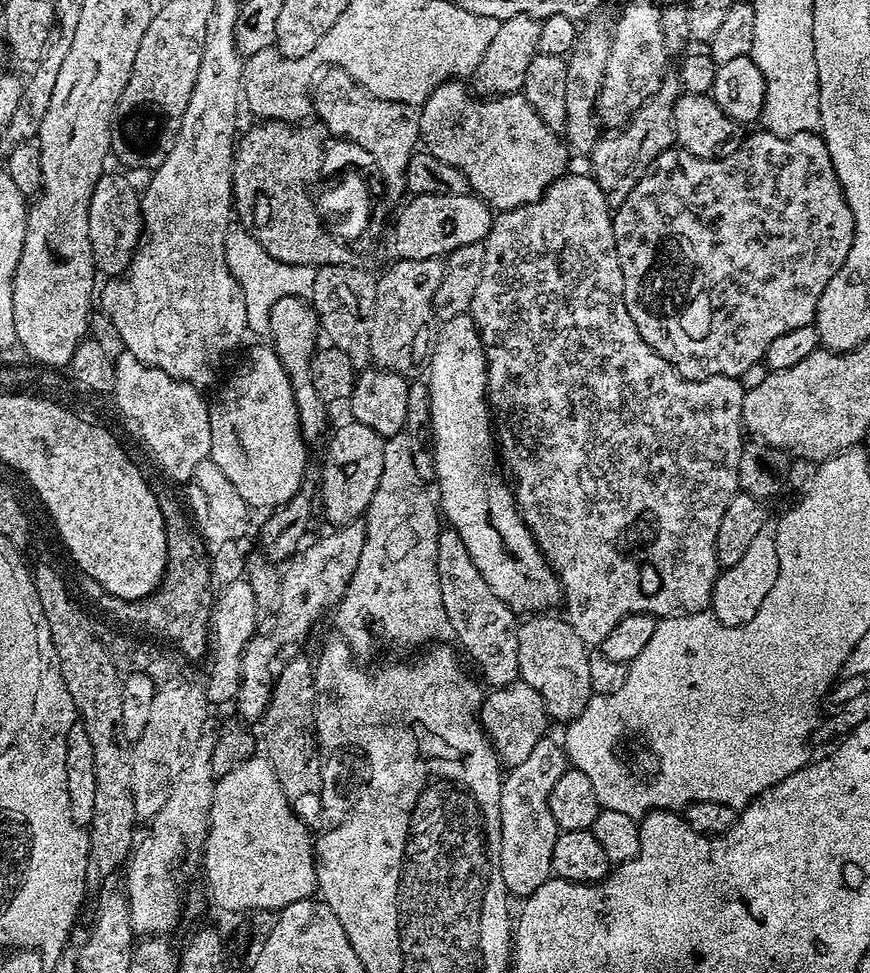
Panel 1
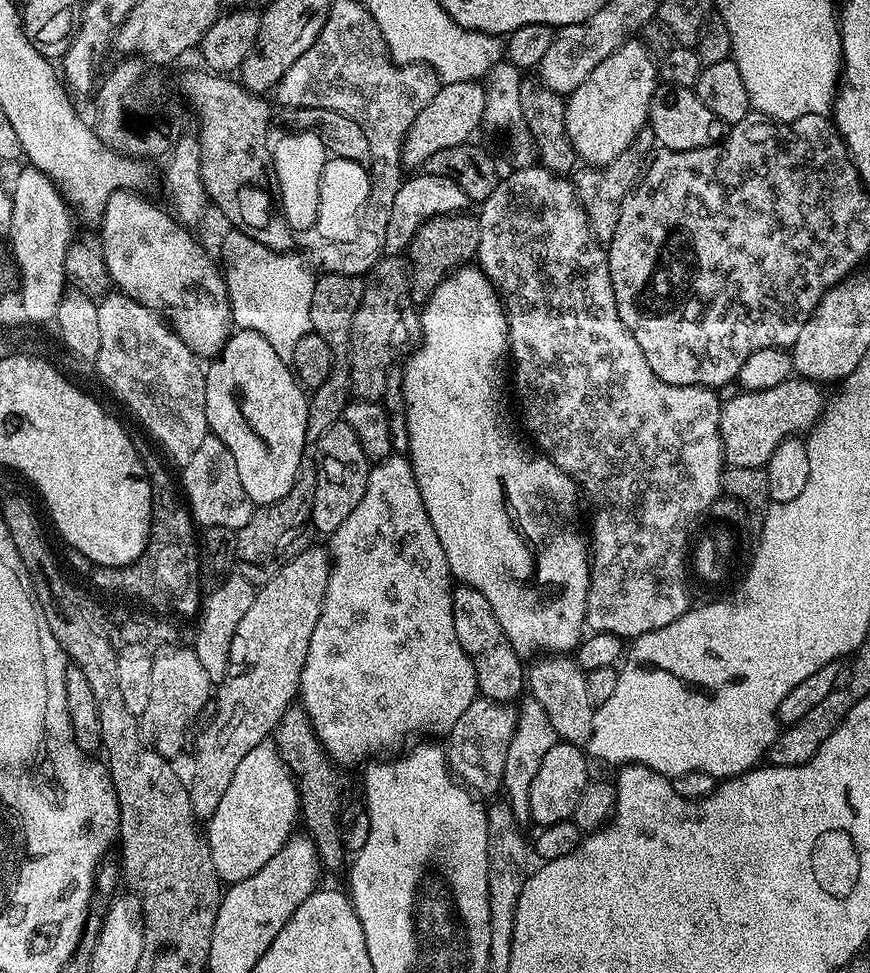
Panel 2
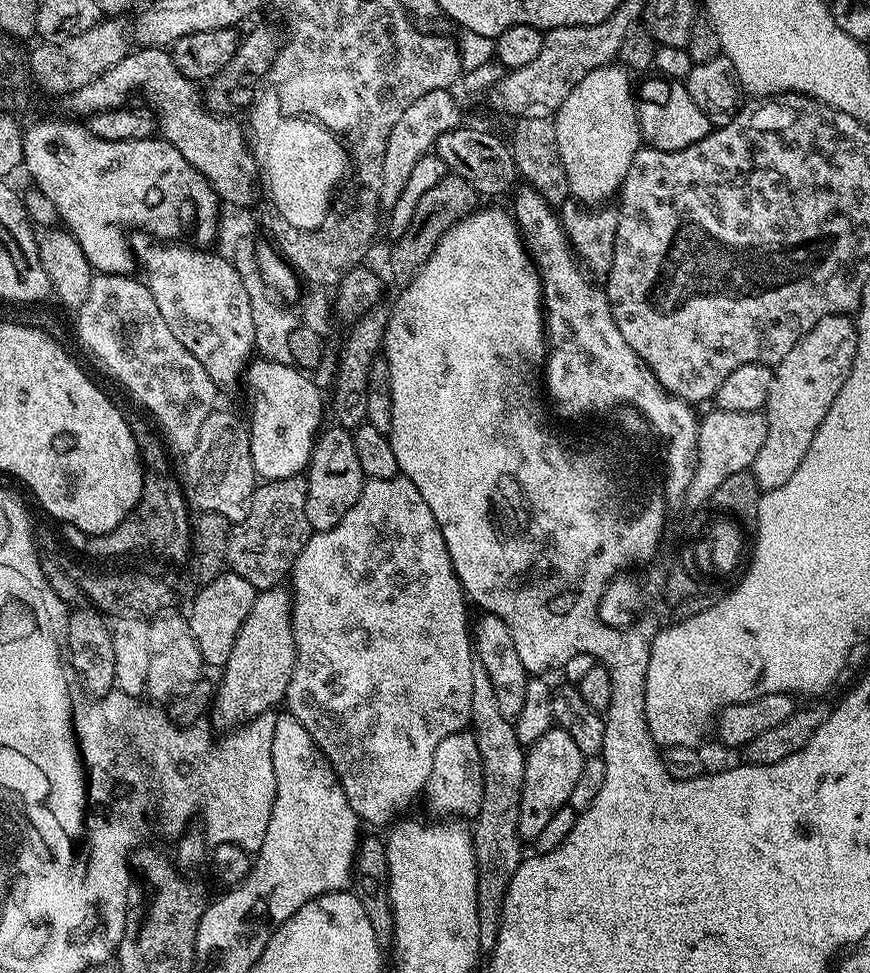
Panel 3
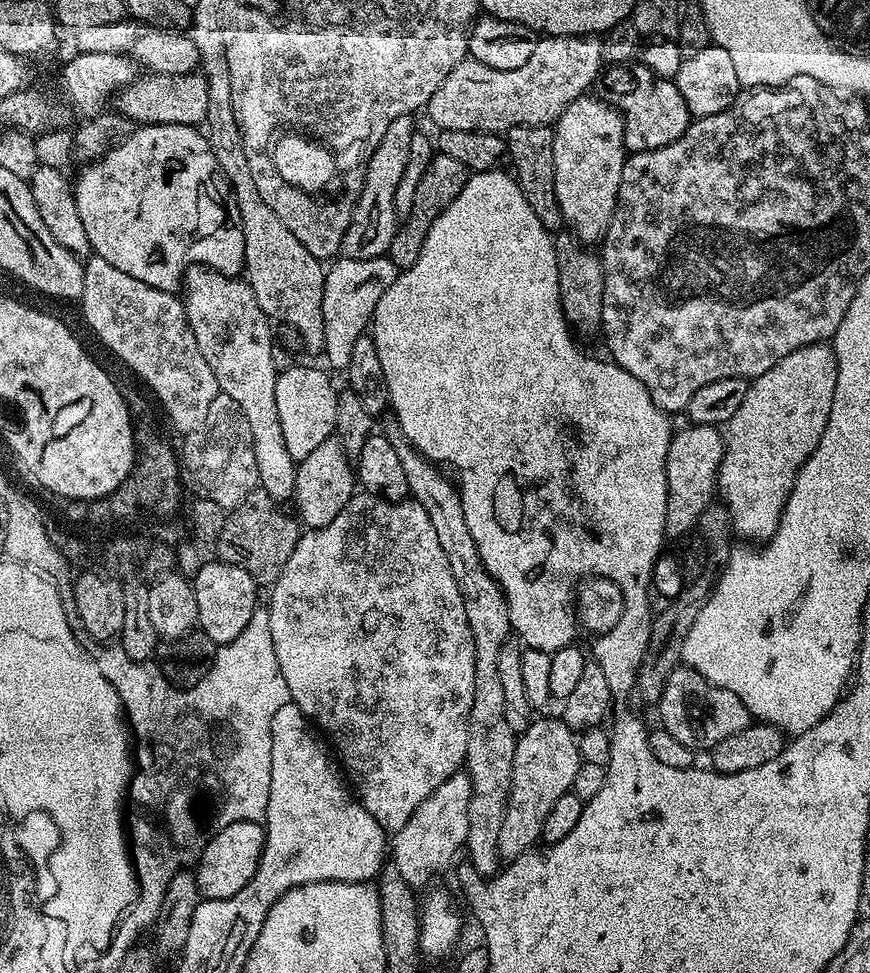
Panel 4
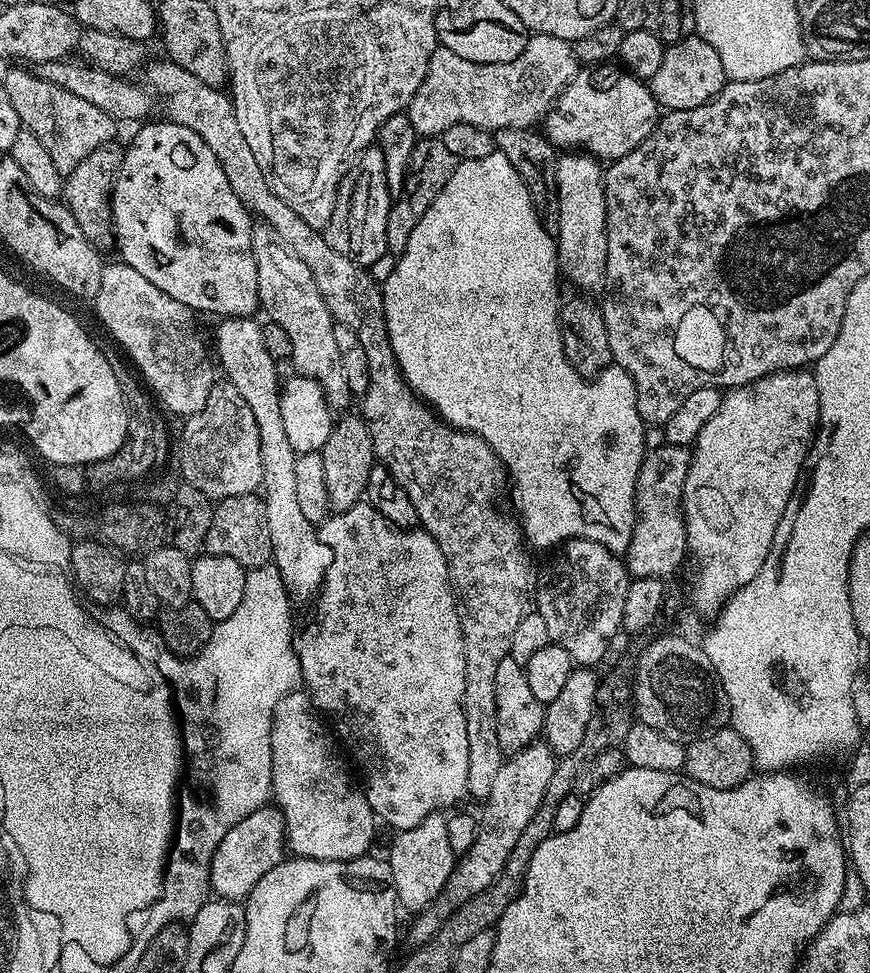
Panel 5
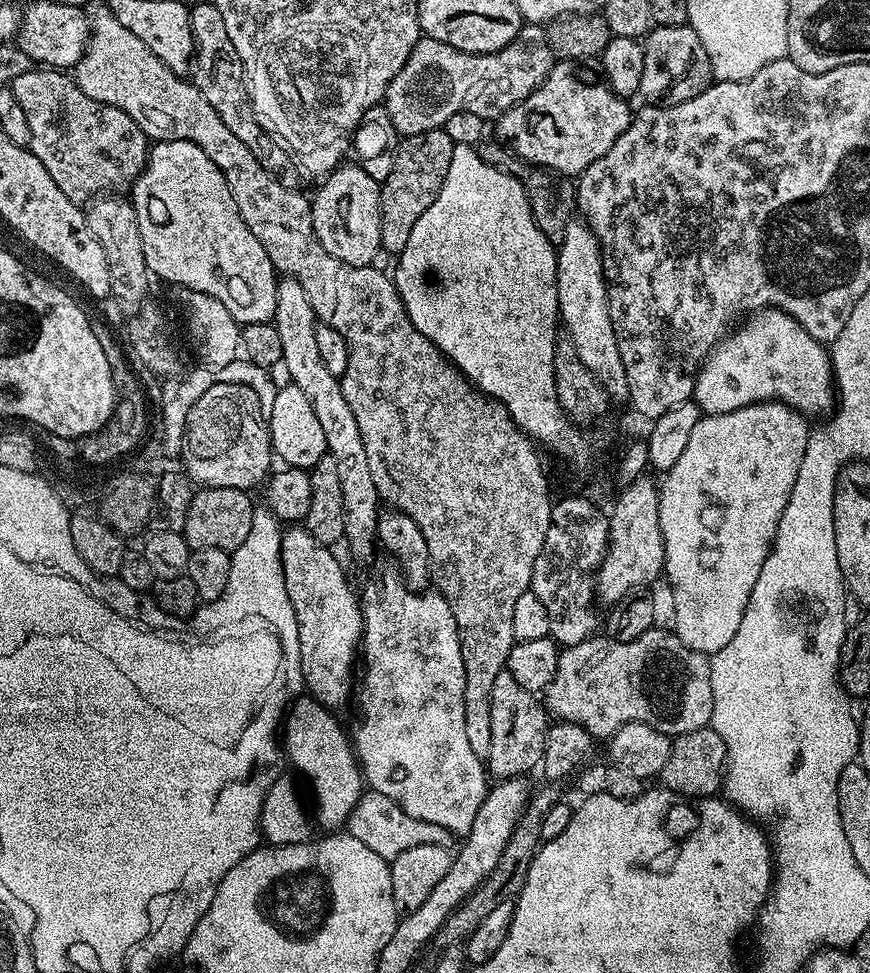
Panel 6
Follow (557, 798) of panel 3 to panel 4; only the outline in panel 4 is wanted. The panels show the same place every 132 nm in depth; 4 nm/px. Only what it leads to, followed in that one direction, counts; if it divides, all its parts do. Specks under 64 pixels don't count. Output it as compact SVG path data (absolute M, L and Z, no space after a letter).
M552 716L533 719L527 730L517 735L506 818L502 818L502 834L498 834L501 861L517 860L529 848L537 847L554 802L572 791L581 763L577 737L563 719L555 720Z

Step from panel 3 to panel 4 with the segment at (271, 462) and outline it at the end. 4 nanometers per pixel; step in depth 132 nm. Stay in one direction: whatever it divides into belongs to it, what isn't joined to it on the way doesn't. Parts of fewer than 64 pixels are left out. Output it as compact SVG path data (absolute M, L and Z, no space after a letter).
M296 364L285 372L283 369L276 378L274 399L278 402L278 419L282 422L286 450L290 450L290 454L298 462L333 435L330 396L328 400L328 376L322 369L311 368L308 364Z

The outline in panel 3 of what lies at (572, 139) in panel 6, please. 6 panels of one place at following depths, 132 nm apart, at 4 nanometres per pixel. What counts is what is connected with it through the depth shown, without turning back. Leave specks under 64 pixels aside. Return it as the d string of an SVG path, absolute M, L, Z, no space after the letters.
M655 78L639 85L636 113L640 123L640 135L643 143L650 148L677 152L686 146L694 146L712 131L714 124L709 116L698 110L698 102L690 98L687 83L679 80Z

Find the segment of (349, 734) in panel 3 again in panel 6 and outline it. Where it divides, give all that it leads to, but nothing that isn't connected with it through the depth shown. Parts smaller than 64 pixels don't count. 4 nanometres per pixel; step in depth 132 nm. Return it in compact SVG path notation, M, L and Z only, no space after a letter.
M392 572L386 573L377 584L366 585L364 596L362 592L362 664L368 669L358 680L360 721L356 724L356 736L354 732L356 759L369 789L392 798L411 817L444 826L457 838L463 838L474 826L478 808L490 787L490 777L485 761L470 750L466 739L466 670L462 666L458 626L441 592L411 592L403 579Z

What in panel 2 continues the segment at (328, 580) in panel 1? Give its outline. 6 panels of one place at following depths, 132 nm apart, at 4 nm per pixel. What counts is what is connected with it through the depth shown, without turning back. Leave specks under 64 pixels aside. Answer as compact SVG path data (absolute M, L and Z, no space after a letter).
M315 546L303 548L274 574L274 578L257 587L250 610L246 610L242 622L238 622L234 642L230 642L228 669L214 692L216 713L196 740L196 761L192 764L188 793L197 821L211 820L230 782L234 782L234 770L238 770L242 758L246 758L254 746L269 739L284 711L293 707L331 569L330 556L325 549L323 552Z

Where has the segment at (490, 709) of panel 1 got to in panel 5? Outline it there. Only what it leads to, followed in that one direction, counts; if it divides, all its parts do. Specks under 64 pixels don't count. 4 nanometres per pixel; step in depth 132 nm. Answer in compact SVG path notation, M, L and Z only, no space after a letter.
M435 812L422 818L418 826L405 832L397 831L396 841L393 842L392 849L386 853L399 907L409 908L412 914L419 914L435 904L444 891L452 869L456 867L458 856L451 852L448 819L447 815Z

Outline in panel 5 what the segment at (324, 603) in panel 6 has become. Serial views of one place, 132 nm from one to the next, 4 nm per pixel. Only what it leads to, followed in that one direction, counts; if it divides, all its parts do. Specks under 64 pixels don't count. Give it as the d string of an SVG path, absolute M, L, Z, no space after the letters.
M229 316L221 319L220 324L216 328L216 348L214 344L214 356L218 361L218 368L221 373L226 375L227 383L234 386L234 390L238 390L238 394L242 394L242 398L246 398L246 406L250 406L250 410L254 413L254 422L258 422L258 442L262 446L262 495L264 497L264 505L266 506L266 523L270 529L270 546L272 547L271 563L276 565L278 574L282 578L284 588L288 591L289 597L293 601L299 602L299 600L308 600L308 602L315 601L316 597L320 594L320 587L324 584L324 578L326 576L326 570L330 570L330 562L332 561L332 551L330 546L326 546L326 542L320 540L320 534L317 525L312 524L306 517L303 516L300 509L298 498L296 496L297 475L294 474L294 462L296 461L298 453L294 450L294 446L290 446L290 438L286 435L286 429L282 423L282 406L280 405L280 390L282 387L282 376L276 373L278 368L278 361L270 354L270 350L266 350L266 342L262 342L262 324L261 321L256 321L256 318L252 316Z

